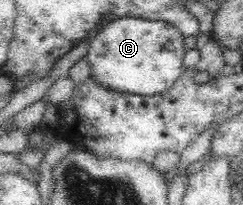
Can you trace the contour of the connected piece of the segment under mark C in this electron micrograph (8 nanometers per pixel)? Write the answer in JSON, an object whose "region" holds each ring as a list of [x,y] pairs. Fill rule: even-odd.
{"region":[[[113,17],[90,41],[91,75],[105,88],[123,94],[156,95],[170,89],[184,70],[184,35],[171,23],[144,17]]]}

